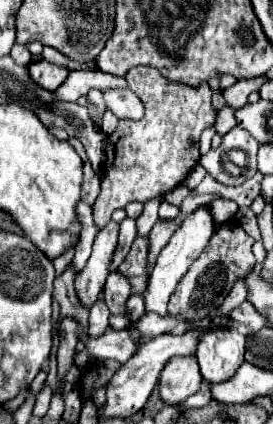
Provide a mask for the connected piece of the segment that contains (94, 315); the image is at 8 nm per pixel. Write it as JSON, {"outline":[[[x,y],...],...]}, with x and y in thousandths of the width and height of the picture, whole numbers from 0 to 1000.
{"outline":[[[355,710],[333,729],[326,729],[326,790],[333,795],[370,795],[392,776],[392,752],[399,752],[399,729],[377,710]]]}

